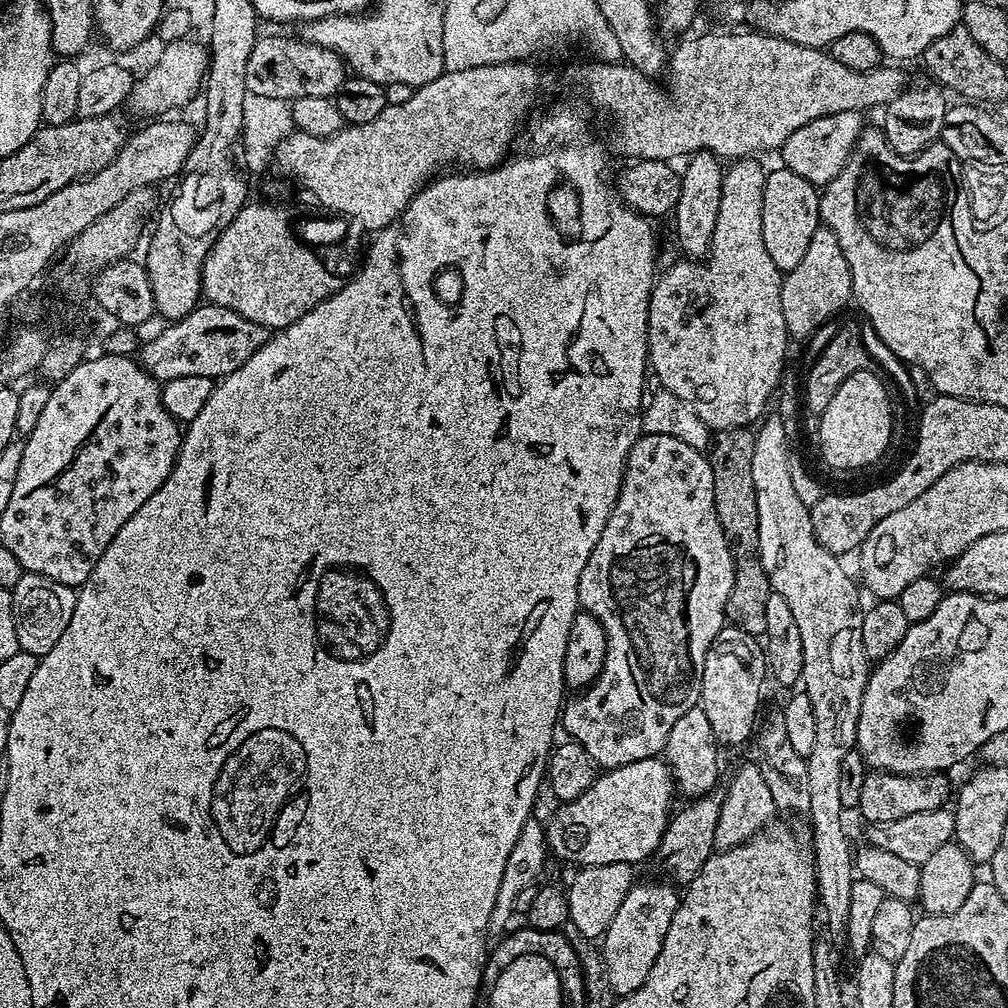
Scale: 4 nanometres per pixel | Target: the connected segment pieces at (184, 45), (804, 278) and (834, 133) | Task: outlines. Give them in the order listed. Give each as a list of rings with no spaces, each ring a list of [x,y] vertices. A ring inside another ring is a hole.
[[[192,38],[180,39],[165,43],[160,49],[160,61],[145,74],[137,79],[132,86],[132,92],[126,101],[129,108],[136,116],[156,118],[161,114],[172,114],[175,108],[188,104],[192,99],[197,99],[202,85],[208,75],[208,62],[210,52],[207,47],[195,44]]]
[[[818,227],[806,246],[802,262],[794,266],[784,277],[780,286],[782,290],[782,318],[786,318],[786,330],[793,341],[804,340],[812,336],[831,316],[836,316],[852,300],[852,279],[838,246],[838,238],[826,227]]]
[[[843,112],[826,118],[814,118],[814,122],[806,122],[806,126],[798,126],[790,138],[778,149],[783,167],[788,168],[798,178],[806,178],[806,182],[817,186],[829,184],[846,166],[852,151],[856,149],[856,139],[866,127],[860,112]]]

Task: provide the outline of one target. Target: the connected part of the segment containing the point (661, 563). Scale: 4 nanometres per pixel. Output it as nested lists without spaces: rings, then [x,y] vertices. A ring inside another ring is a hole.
[[[641,434],[634,442],[634,446],[628,455],[628,461],[624,467],[624,477],[622,478],[622,486],[620,493],[616,499],[614,510],[610,514],[610,518],[606,522],[606,526],[602,530],[602,538],[598,538],[598,546],[594,546],[594,550],[590,554],[590,562],[586,562],[586,570],[582,570],[582,578],[578,582],[578,598],[580,599],[580,607],[583,611],[590,612],[598,618],[598,622],[602,622],[602,630],[606,630],[606,662],[602,666],[602,674],[589,687],[583,689],[579,694],[567,701],[562,709],[562,728],[568,731],[567,735],[571,739],[576,740],[584,749],[586,754],[590,754],[590,758],[594,758],[594,762],[601,769],[621,768],[630,762],[638,762],[642,758],[650,758],[651,756],[659,757],[666,746],[666,738],[670,738],[670,730],[674,730],[674,722],[678,722],[678,718],[682,718],[682,714],[686,714],[686,710],[697,707],[700,702],[700,687],[702,686],[702,666],[706,662],[706,654],[710,650],[710,646],[714,642],[714,638],[726,627],[726,598],[730,598],[730,590],[734,586],[734,562],[732,561],[732,549],[728,546],[728,540],[724,536],[722,526],[718,522],[718,514],[714,506],[714,474],[712,467],[708,461],[707,455],[703,451],[688,446],[684,442],[678,441],[676,438],[666,437],[665,434]]]

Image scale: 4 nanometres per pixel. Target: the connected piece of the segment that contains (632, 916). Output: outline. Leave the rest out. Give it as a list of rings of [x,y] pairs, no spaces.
[[[633,883],[622,906],[618,906],[618,914],[614,914],[614,919],[604,932],[602,951],[610,986],[617,997],[637,992],[642,982],[646,982],[654,962],[658,962],[658,950],[662,950],[666,930],[670,930],[670,922],[680,905],[681,893],[671,883],[668,884]]]

